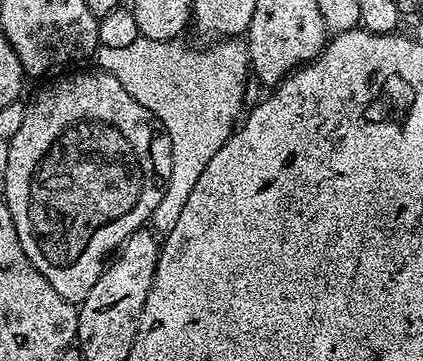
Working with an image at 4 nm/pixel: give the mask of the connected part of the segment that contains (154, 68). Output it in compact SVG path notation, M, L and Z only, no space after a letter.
M222 39L210 43L214 45L207 49L193 49L184 42L143 40L132 47L101 47L96 54L97 68L120 79L120 87L140 107L148 107L155 122L166 128L170 140L170 178L167 181L165 178L162 198L152 218L153 228L162 235L176 227L180 211L184 211L184 203L188 203L188 195L192 195L192 187L196 187L204 167L208 167L212 155L224 147L234 132L243 112L246 73L248 77L251 72L250 56L237 40Z

